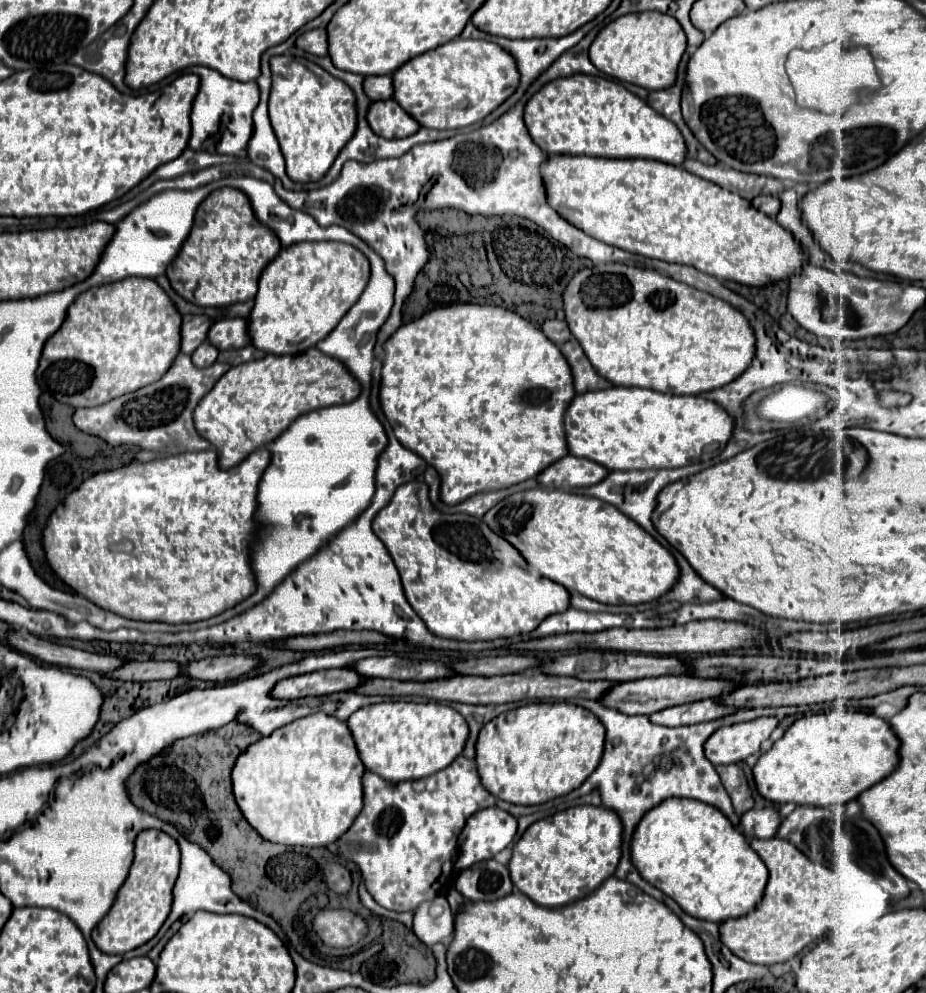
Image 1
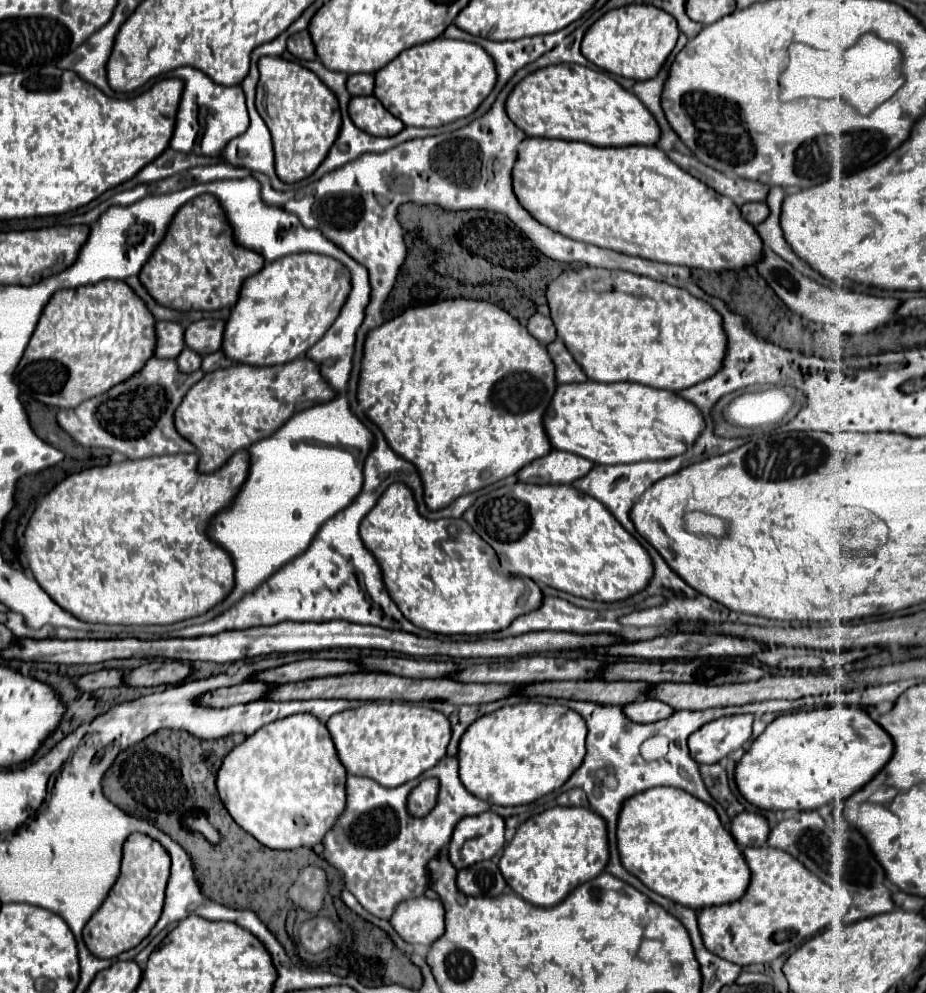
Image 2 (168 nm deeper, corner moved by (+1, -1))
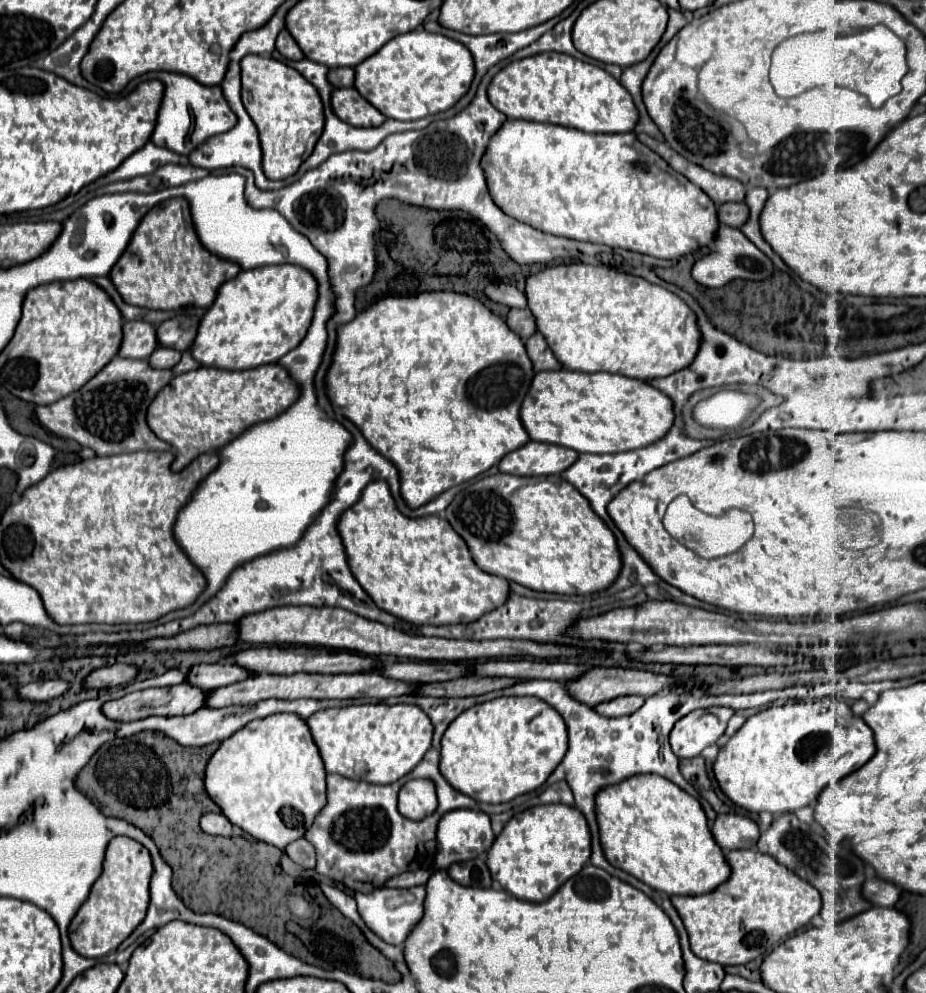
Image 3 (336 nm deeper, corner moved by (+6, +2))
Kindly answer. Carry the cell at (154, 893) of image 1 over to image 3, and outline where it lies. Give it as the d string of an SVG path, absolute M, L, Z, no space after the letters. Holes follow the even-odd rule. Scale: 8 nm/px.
M114 837L104 853L102 873L90 889L88 899L74 915L68 937L72 949L82 957L104 957L114 951L146 917L146 907L150 901L150 875L152 875L150 853L126 837Z

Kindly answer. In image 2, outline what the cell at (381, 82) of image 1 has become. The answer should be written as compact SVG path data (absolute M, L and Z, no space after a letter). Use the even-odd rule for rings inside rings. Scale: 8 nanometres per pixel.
M351 74L347 80L351 96L369 96L375 90L375 78L371 74Z

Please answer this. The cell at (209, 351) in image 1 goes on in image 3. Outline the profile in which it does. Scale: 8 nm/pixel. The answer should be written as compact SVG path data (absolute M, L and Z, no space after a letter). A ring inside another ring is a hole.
M156 347L154 353L148 357L148 363L150 363L150 367L154 367L154 369L172 369L172 367L180 361L180 355L182 355L182 353L174 351L174 349Z

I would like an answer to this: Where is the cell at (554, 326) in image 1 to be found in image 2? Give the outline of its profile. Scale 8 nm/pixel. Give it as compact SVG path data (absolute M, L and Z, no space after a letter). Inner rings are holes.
M535 314L529 324L527 324L527 330L531 336L535 336L543 346L551 344L555 338L557 338L557 330L553 326L553 320L547 318L547 316L541 316L541 314Z

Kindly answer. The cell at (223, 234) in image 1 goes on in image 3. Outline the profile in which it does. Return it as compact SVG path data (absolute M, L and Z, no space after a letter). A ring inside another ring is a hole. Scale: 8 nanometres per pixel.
M166 199L154 205L138 223L126 251L110 271L110 281L122 299L142 309L174 311L184 305L210 307L222 283L238 275L240 267L208 253L194 231L186 199Z

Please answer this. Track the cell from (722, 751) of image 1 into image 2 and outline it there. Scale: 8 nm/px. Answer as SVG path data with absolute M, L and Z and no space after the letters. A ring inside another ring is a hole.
M743 714L719 718L707 726L701 726L699 732L689 738L693 760L699 764L715 764L733 750L745 746L751 740L753 722L753 714Z

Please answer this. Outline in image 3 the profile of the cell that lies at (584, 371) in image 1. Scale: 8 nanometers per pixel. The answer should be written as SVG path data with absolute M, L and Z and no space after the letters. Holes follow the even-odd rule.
M534 333L526 343L526 353L534 365L536 371L544 371L544 369L560 369L562 365L556 361L556 357L552 355L552 351L548 349L542 333Z

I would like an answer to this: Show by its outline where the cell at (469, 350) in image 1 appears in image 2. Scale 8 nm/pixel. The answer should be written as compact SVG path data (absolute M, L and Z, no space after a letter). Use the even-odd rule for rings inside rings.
M469 299L444 300L439 304L429 304L429 306L419 306L419 308L409 308L397 318L385 322L383 326L375 328L369 332L367 342L365 342L365 354L363 354L363 366L361 366L361 380L359 380L359 404L363 412L383 430L389 446L413 462L423 478L425 486L425 502L429 510L441 510L447 508L455 498L481 490L489 484L495 484L507 476L517 474L523 466L529 462L543 458L551 452L551 442L549 436L543 428L543 414L547 406L553 400L557 388L555 380L555 364L547 354L547 348L535 340L525 326L521 326L509 312L499 308L499 306L487 301L477 301Z

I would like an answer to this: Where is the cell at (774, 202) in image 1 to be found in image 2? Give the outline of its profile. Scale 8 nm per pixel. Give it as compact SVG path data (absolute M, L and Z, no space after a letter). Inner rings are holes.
M749 202L749 204L743 204L743 214L745 218L751 222L751 224L761 224L767 216L769 216L769 206L767 202Z

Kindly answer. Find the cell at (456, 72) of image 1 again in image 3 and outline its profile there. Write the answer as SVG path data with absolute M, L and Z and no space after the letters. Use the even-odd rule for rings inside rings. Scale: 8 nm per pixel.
M414 29L390 39L382 49L354 67L354 89L382 115L414 121L450 109L470 87L474 61L468 49L444 35Z

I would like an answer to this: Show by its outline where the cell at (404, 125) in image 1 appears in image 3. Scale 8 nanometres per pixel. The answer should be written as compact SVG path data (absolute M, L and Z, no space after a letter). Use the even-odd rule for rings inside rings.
M340 87L332 91L332 111L342 121L354 127L376 127L386 119L376 107L372 107L354 87Z

